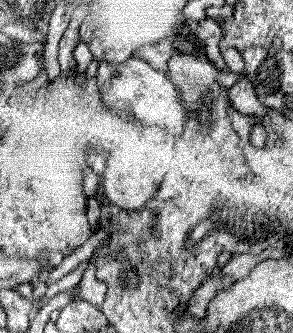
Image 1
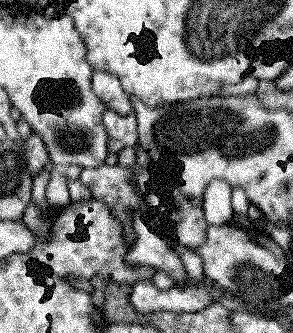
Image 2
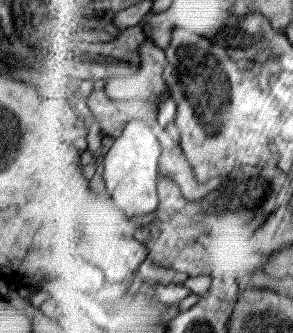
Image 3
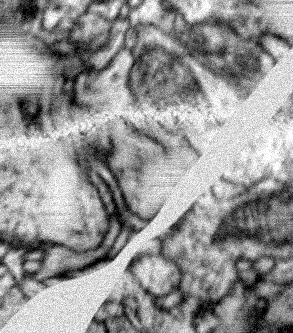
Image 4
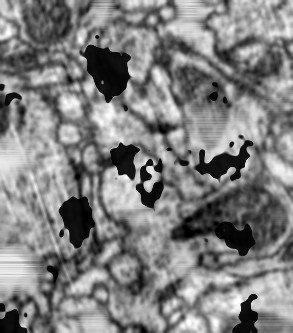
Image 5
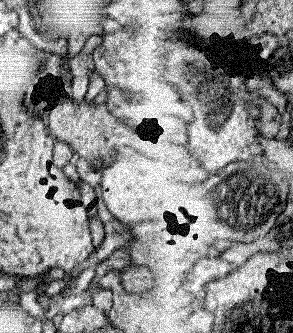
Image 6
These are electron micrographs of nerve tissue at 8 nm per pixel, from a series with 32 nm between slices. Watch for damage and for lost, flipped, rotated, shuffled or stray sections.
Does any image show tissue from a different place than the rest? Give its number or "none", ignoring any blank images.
2

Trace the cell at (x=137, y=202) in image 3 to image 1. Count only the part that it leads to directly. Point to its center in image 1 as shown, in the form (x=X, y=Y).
(x=133, y=175)

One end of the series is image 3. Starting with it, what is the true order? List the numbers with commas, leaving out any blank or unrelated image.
3, 4, 5, 6, 1

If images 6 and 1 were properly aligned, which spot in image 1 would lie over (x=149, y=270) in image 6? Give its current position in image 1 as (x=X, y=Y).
(x=141, y=268)

